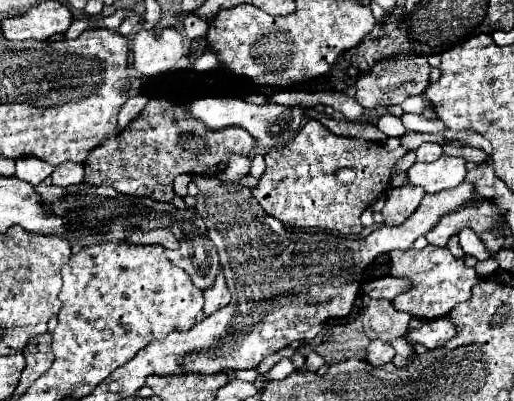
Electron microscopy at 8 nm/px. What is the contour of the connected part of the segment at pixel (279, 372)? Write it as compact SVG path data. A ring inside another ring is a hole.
M281 358L275 366L273 366L273 370L266 374L261 375L265 381L268 380L283 380L283 378L287 378L291 372L295 370L295 366L293 366L293 362L291 362L291 358Z

